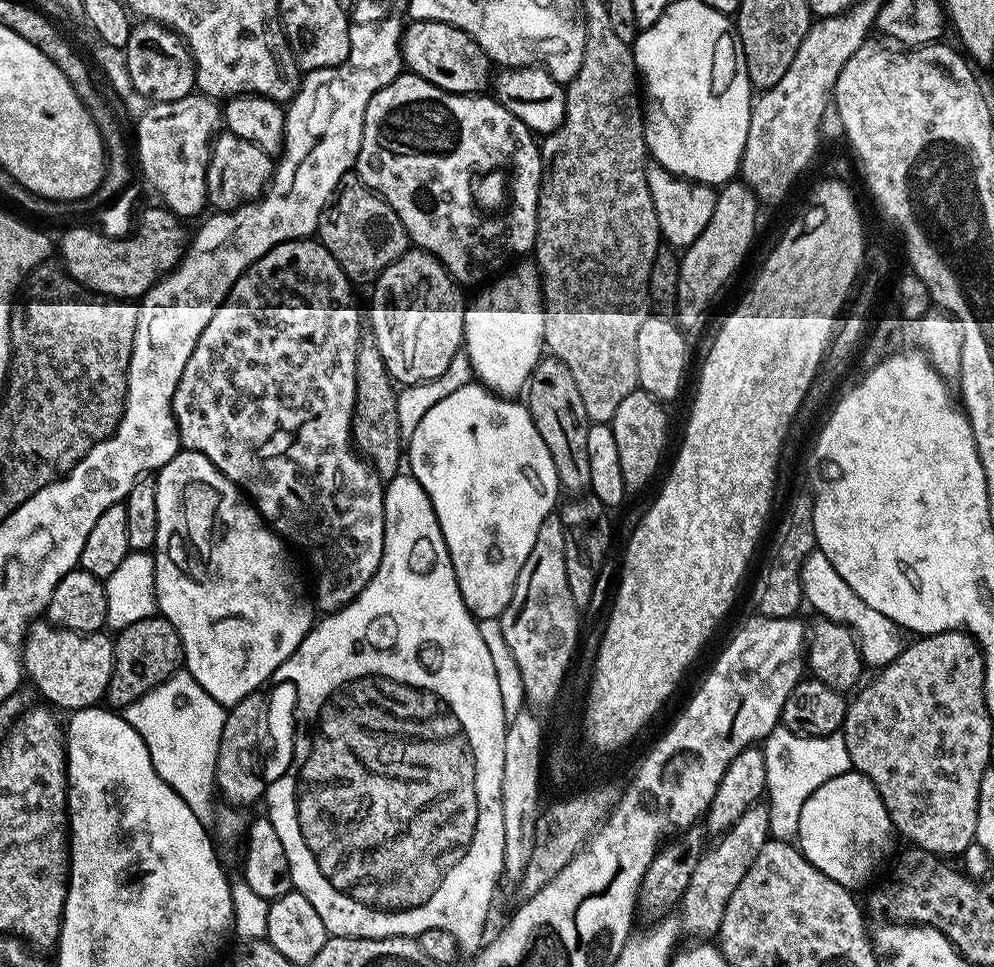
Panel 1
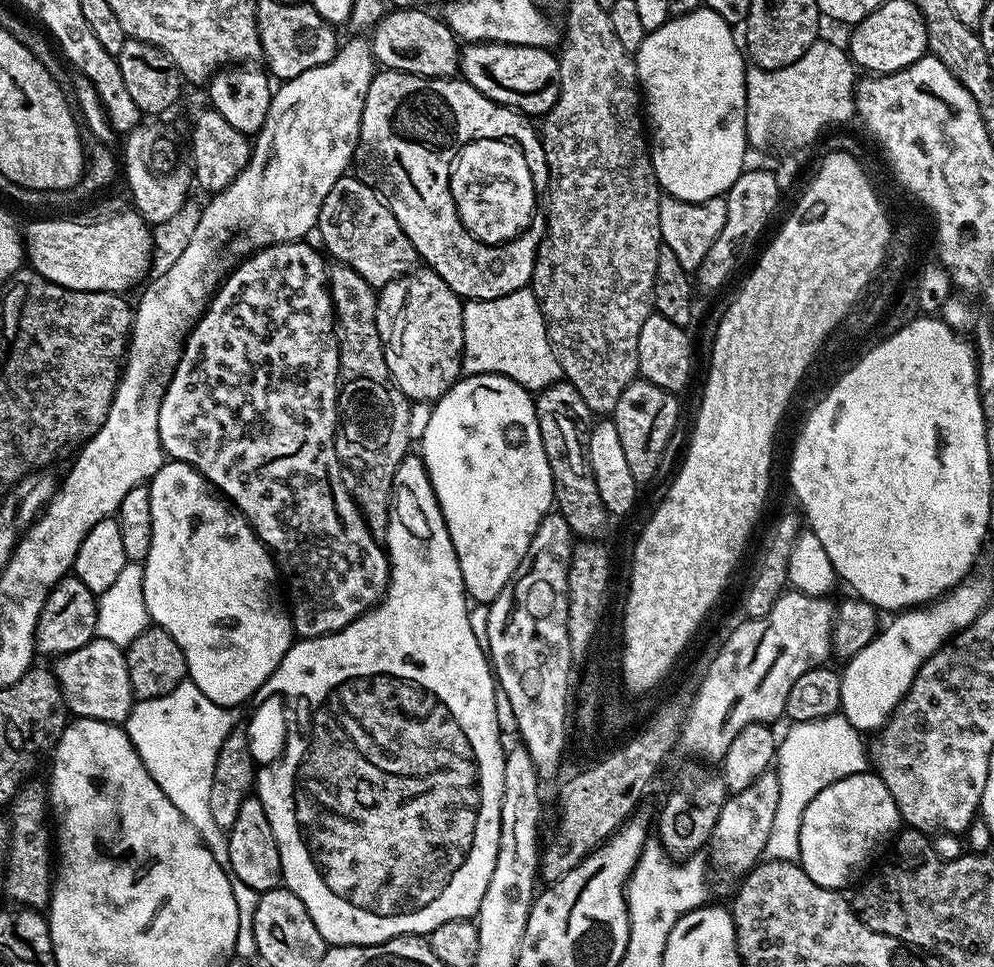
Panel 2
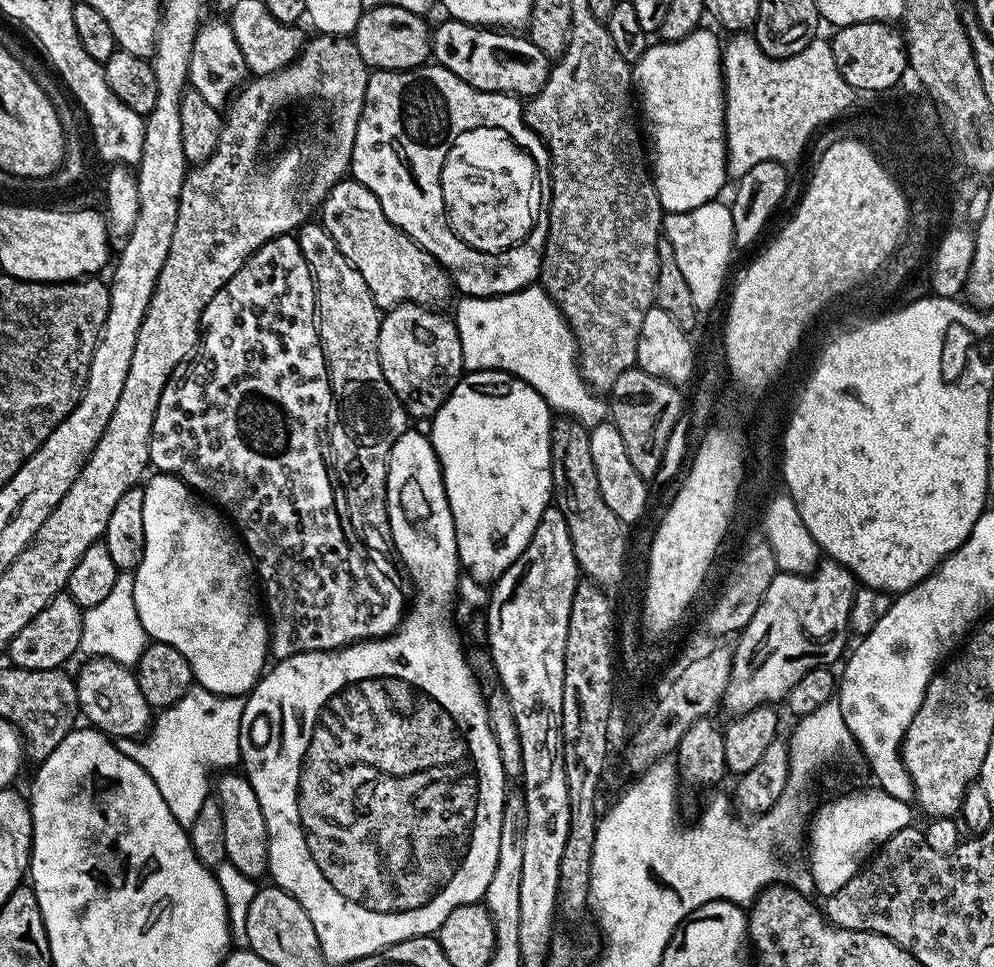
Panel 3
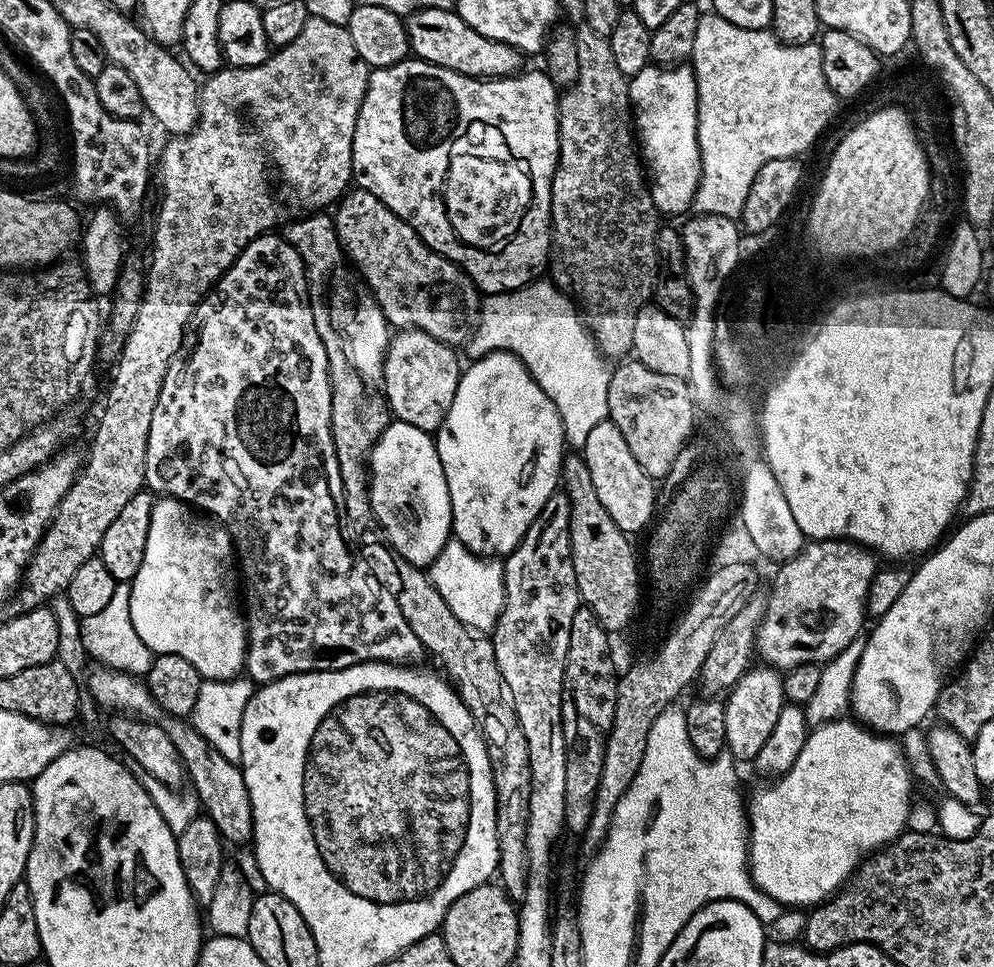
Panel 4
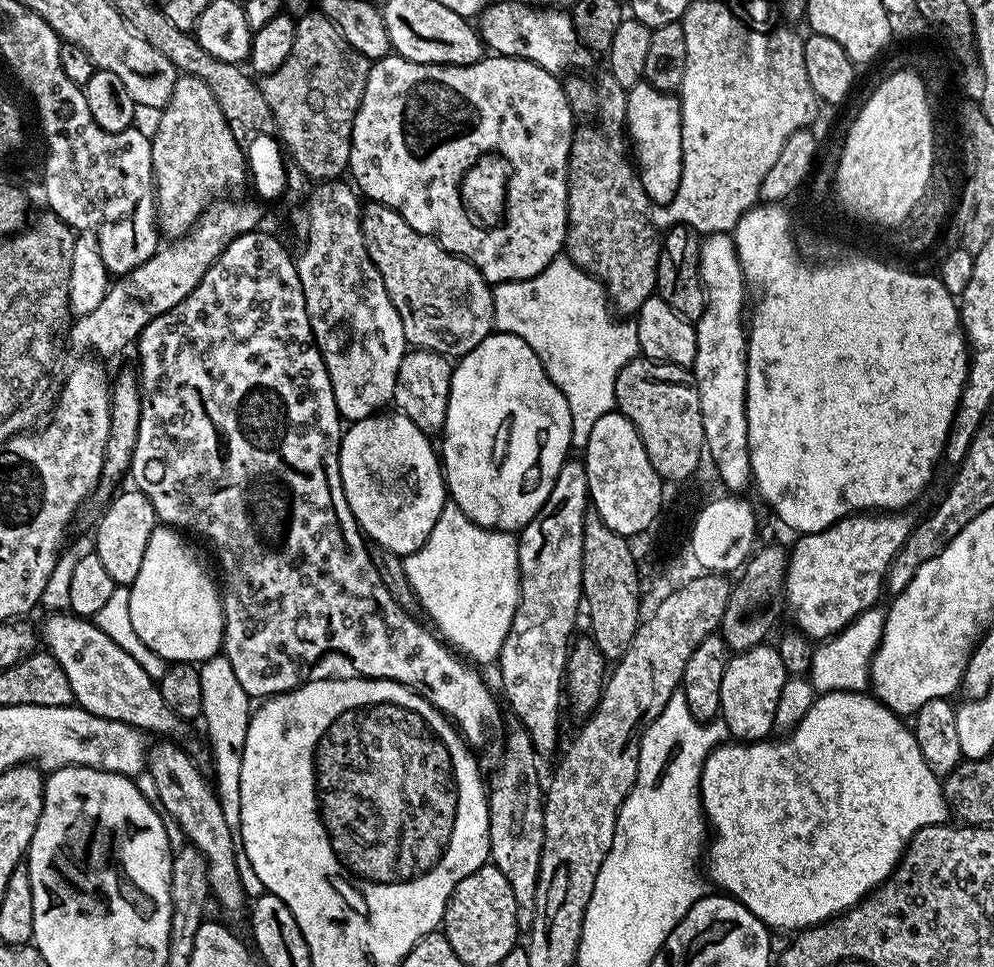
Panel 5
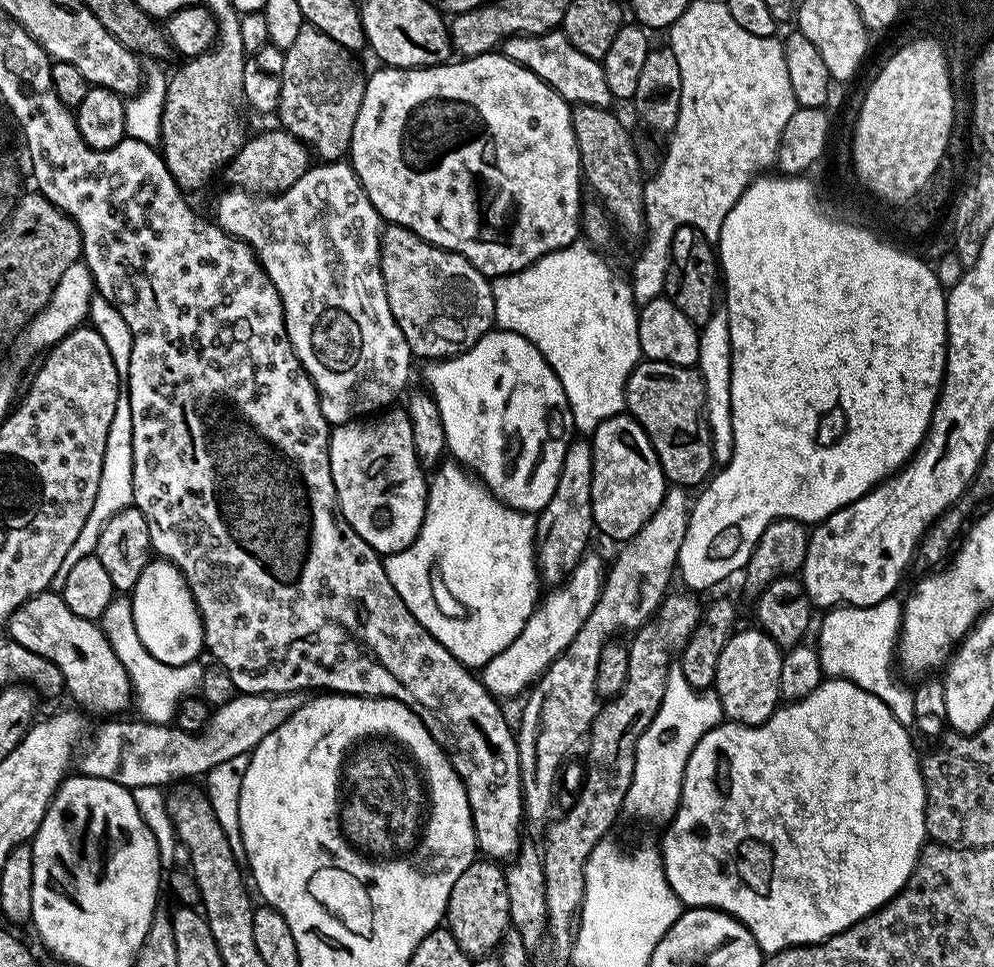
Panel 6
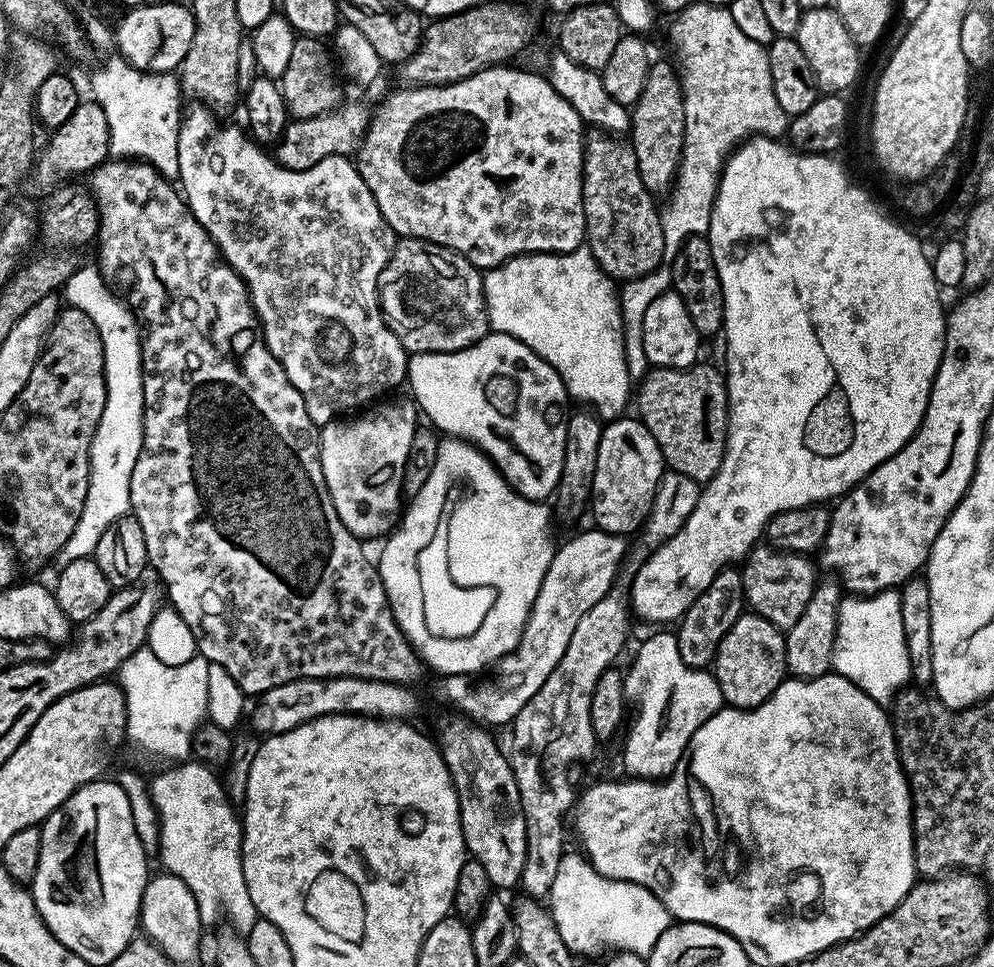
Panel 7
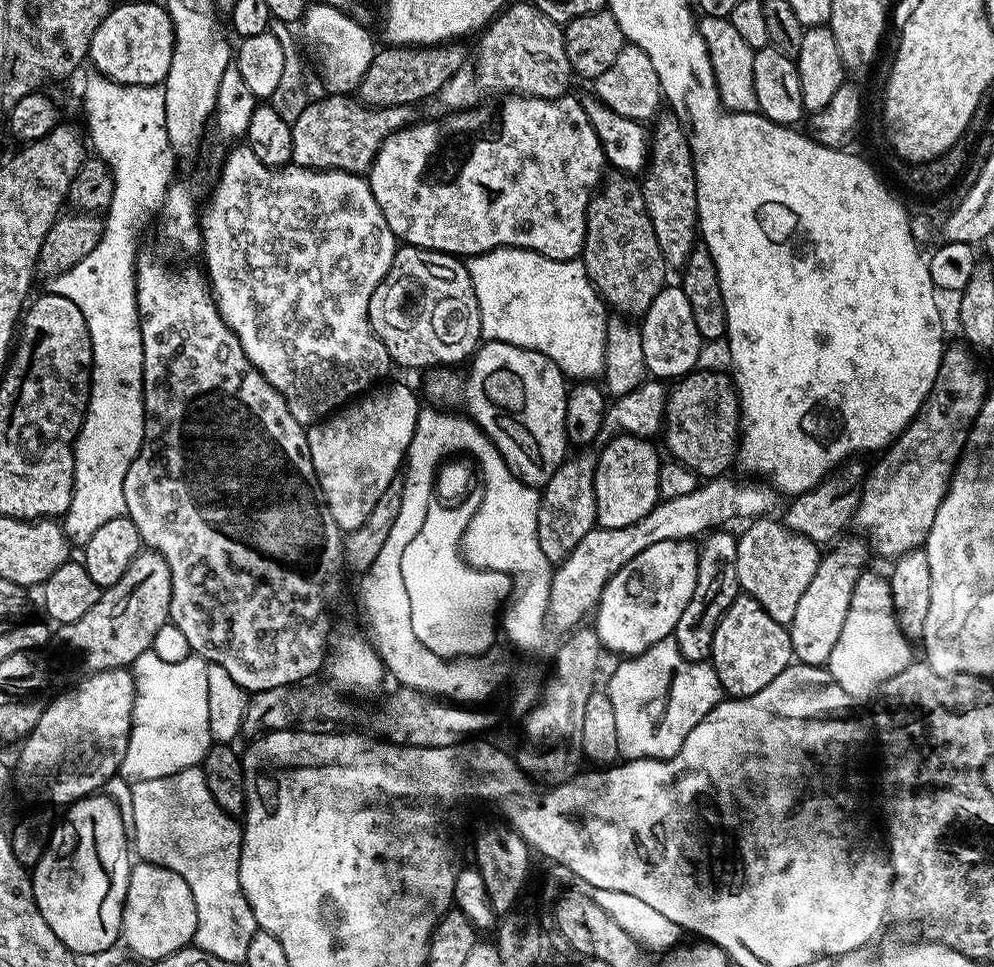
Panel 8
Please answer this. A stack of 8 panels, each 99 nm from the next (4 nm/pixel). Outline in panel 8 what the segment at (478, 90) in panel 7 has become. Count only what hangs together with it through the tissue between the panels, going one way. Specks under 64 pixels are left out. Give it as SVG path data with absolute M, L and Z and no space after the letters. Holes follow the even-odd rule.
M508 94L501 100L504 101L501 102L500 108L477 106L465 108L463 112L449 112L441 115L441 120L424 120L421 124L413 122L384 139L371 168L366 173L366 179L386 218L386 226L390 226L397 241L405 245L447 252L449 256L457 258L480 256L483 252L493 252L495 248L526 248L529 252L537 252L551 260L575 260L583 250L588 202L606 172L604 151L598 134L594 134L594 126L590 126L590 118L586 118L583 103L579 99L575 100L572 94L562 95L557 100Z

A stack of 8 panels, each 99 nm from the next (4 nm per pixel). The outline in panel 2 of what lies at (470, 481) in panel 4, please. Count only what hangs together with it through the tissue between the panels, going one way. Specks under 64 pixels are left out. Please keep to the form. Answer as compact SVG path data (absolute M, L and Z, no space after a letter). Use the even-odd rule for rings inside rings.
M487 372L481 376L464 376L452 385L452 389L432 404L430 423L426 427L425 434L418 441L418 455L424 462L424 469L432 483L432 489L436 500L442 510L442 518L446 522L446 530L450 534L450 542L454 546L454 554L458 558L458 566L462 570L462 582L465 593L476 604L490 605L496 601L498 594L512 583L512 575L518 570L522 558L526 558L526 550L530 550L530 538L534 538L534 530L542 522L542 518L553 511L552 499L552 475L550 474L550 462L546 462L546 450L542 442L542 434L538 430L538 418L536 417L536 401L533 393L523 388L518 382L510 378L500 376L496 372Z

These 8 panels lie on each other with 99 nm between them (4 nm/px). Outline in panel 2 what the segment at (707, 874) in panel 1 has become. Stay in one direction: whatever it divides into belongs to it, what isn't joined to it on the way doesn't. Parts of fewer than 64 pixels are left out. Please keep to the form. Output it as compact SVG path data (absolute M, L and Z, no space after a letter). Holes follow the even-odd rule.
M775 771L763 772L746 790L733 792L718 814L718 826L714 826L710 841L710 864L724 876L743 877L751 868L761 863L770 842L770 830L774 830L774 814L778 814L780 783Z

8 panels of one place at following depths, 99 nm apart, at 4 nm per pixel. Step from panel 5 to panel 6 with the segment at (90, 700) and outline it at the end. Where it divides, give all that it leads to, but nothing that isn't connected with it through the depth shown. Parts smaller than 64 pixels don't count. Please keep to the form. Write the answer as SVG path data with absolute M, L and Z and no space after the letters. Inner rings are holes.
M49 590L22 602L22 606L10 614L6 636L18 642L18 646L26 646L26 650L34 650L34 654L42 654L42 658L54 662L54 666L62 670L67 695L72 695L81 704L81 709L124 714L127 708L133 707L128 671L118 662L118 652L110 646L103 628L95 620L78 618L78 614L66 606L59 591Z

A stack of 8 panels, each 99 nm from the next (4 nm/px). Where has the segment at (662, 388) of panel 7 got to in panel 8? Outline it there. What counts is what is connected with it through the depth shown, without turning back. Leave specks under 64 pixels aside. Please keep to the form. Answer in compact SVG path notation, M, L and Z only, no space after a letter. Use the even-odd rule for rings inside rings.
M693 370L681 376L668 388L668 401L664 406L662 437L669 448L671 459L684 464L700 478L723 477L731 464L738 460L738 437L740 434L740 396L736 385L720 372Z

